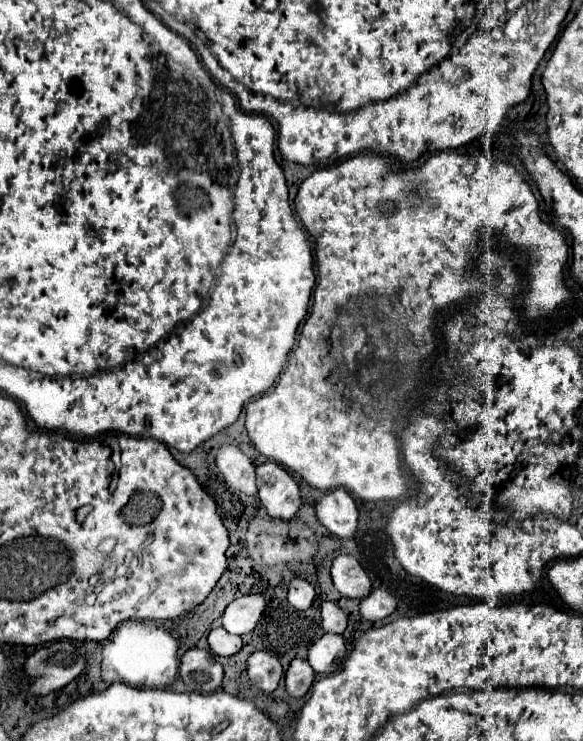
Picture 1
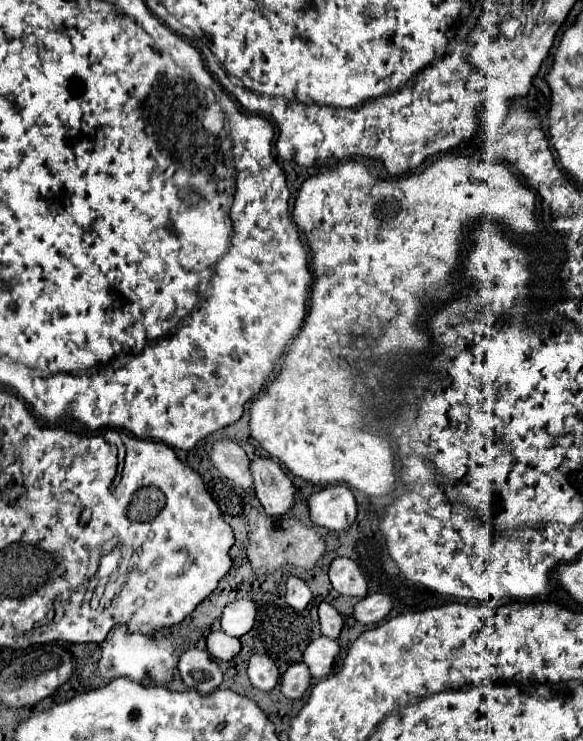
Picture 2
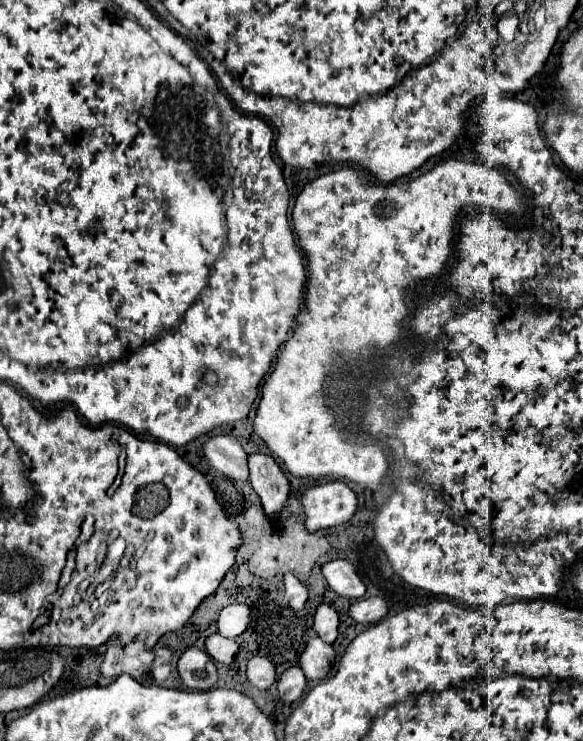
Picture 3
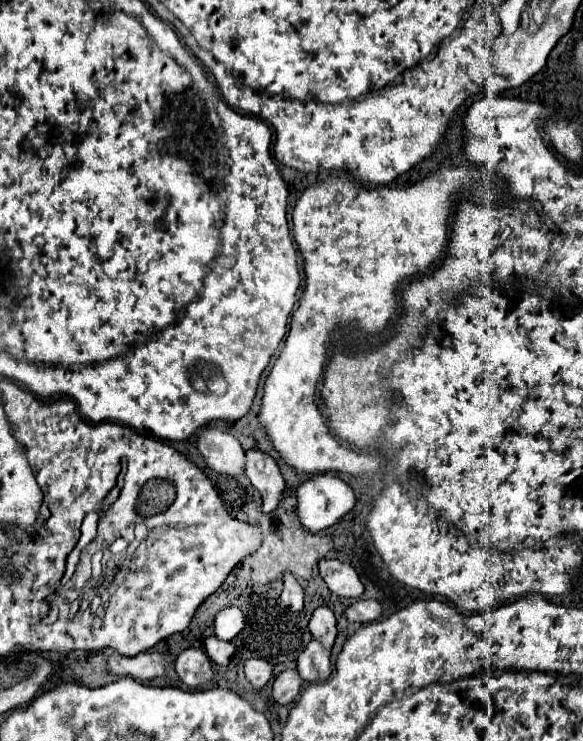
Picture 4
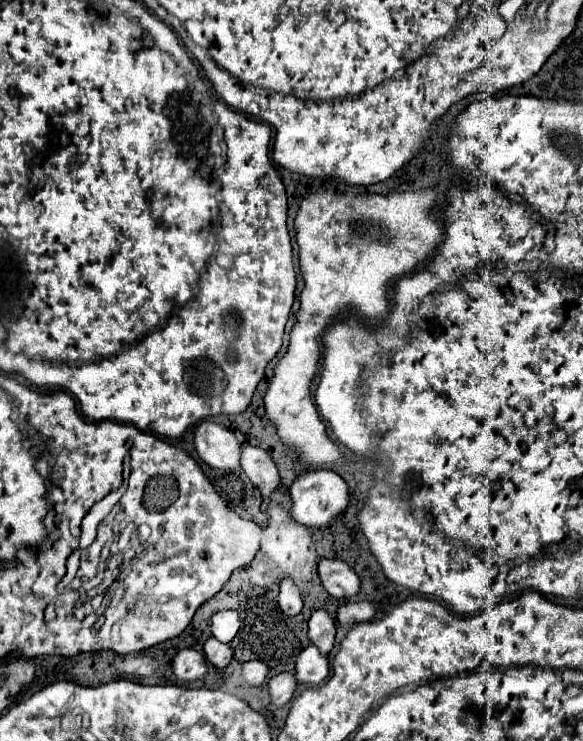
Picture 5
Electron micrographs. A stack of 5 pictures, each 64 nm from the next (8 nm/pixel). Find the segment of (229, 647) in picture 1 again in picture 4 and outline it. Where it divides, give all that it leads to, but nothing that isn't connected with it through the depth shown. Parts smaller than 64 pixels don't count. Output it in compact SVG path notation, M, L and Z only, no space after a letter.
M210 636L204 644L206 644L206 654L210 656L212 662L216 662L220 666L228 666L228 662L230 662L234 650L236 650L232 642L220 640L218 636Z

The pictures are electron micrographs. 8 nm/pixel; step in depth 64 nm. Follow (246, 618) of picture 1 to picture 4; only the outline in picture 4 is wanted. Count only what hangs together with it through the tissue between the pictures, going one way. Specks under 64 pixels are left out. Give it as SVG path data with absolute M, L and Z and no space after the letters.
M238 606L224 608L214 620L214 632L222 640L232 640L244 628L244 612Z

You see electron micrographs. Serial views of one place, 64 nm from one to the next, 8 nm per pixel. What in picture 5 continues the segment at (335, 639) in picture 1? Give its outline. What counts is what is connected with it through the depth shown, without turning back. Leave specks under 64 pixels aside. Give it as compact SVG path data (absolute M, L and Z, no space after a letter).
M310 644L306 650L300 652L300 656L296 660L296 678L298 678L298 682L316 686L322 680L326 680L328 674L330 674L328 658L314 644Z

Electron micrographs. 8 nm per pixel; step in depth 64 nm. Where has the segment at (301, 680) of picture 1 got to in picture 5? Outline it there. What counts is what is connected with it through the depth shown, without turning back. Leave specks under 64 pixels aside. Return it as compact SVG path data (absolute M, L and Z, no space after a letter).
M282 672L274 678L270 678L268 682L268 690L270 690L270 698L272 698L272 704L276 706L284 706L286 702L292 700L294 692L296 692L296 678L292 672Z

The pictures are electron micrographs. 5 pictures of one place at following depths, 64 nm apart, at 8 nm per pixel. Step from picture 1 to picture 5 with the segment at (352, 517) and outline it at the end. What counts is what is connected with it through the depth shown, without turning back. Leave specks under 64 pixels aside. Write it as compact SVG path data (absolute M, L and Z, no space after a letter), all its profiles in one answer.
M326 468L310 470L310 472L302 474L290 486L290 496L292 496L292 518L298 524L304 524L310 528L324 528L330 520L334 520L350 504L348 484L336 472L326 470Z

